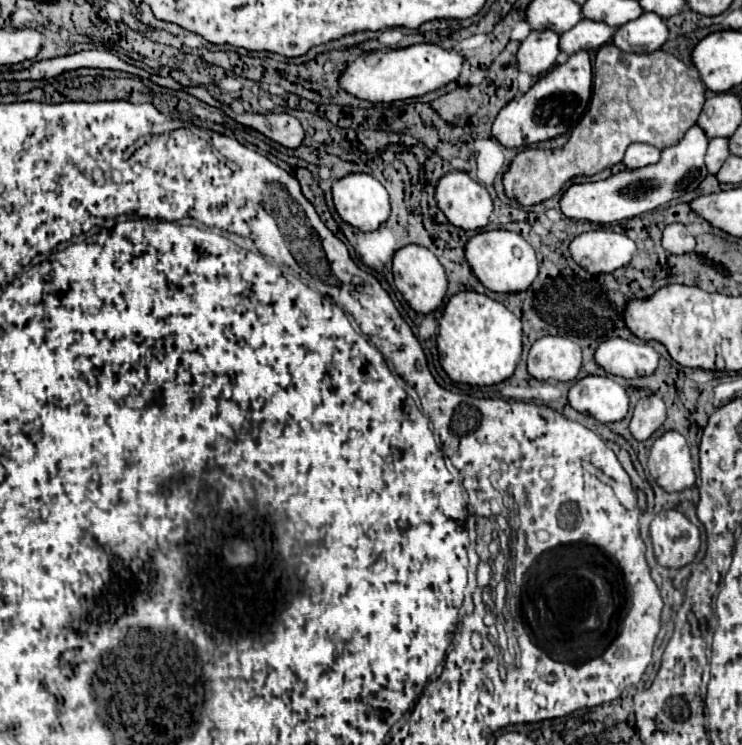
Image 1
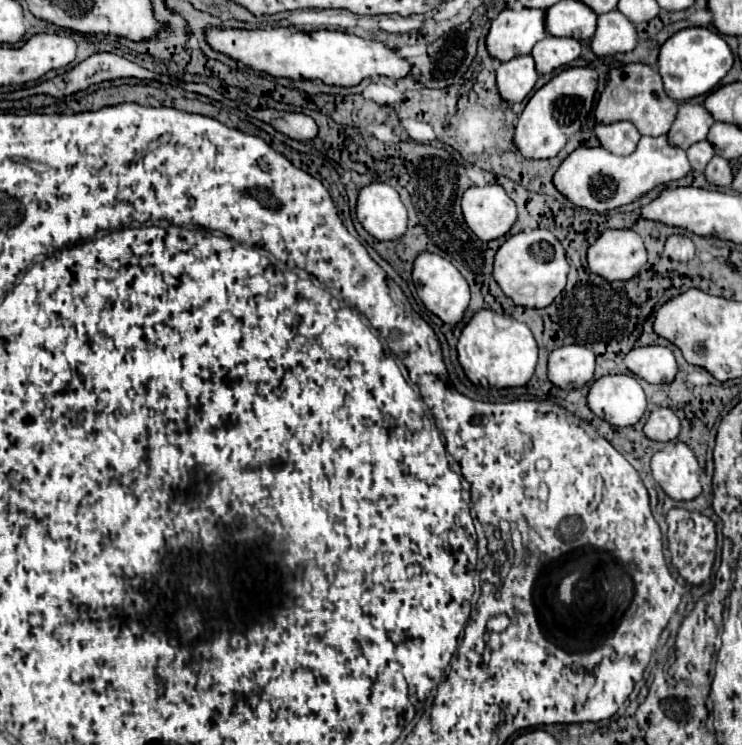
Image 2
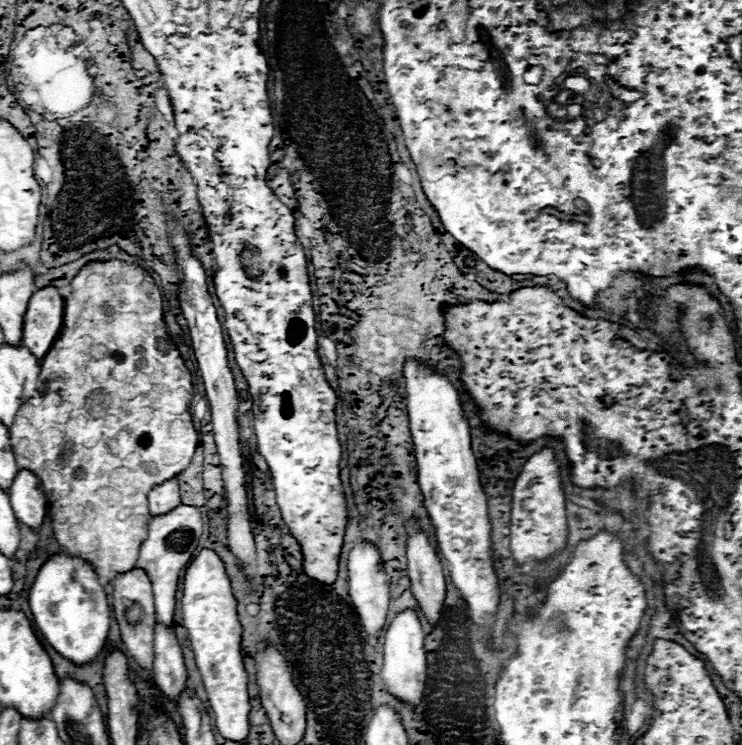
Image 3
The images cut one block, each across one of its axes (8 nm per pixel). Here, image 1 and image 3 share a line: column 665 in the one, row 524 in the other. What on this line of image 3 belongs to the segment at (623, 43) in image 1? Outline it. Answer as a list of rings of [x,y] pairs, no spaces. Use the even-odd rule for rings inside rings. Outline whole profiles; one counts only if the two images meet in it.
[[[20,470],[16,474],[16,480],[10,488],[10,504],[20,524],[28,526],[34,532],[40,530],[46,518],[46,498],[40,480],[36,480],[32,472]]]

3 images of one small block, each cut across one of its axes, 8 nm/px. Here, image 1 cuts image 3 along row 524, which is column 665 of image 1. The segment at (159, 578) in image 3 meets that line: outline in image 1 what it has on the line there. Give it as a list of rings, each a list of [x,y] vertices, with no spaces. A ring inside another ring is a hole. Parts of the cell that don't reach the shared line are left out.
[[[692,126],[676,146],[662,150],[662,156],[656,164],[648,164],[636,170],[622,170],[598,182],[582,182],[568,186],[560,196],[562,212],[572,220],[612,224],[640,216],[674,198],[680,198],[682,194],[696,190],[698,184],[708,174],[704,166],[706,144],[708,144],[706,134],[698,126]]]

